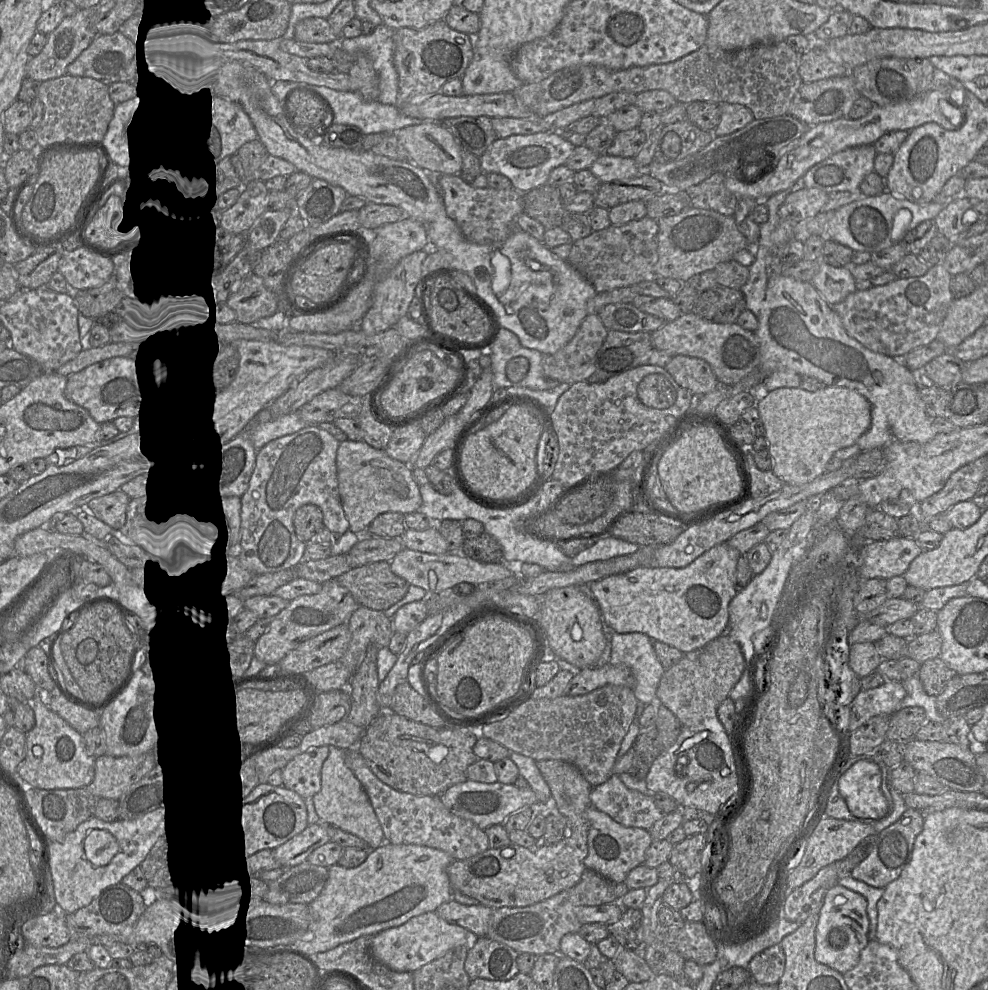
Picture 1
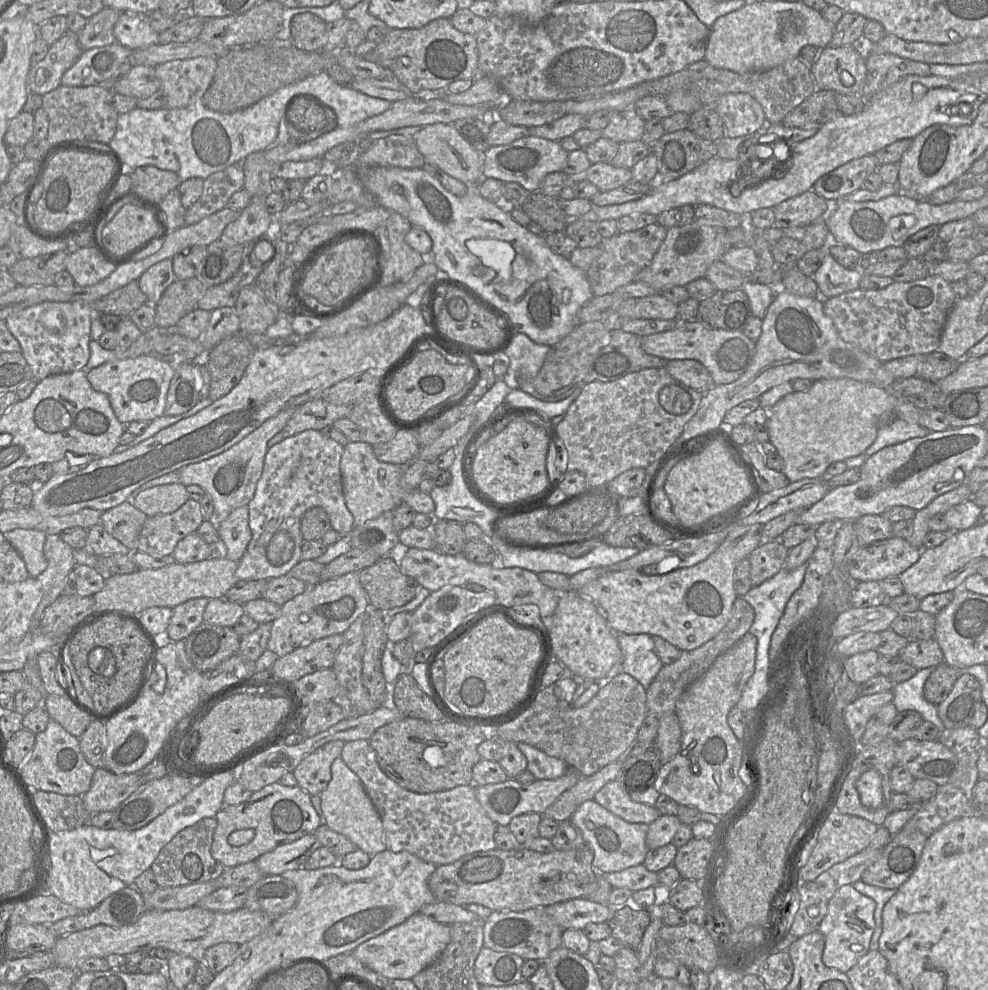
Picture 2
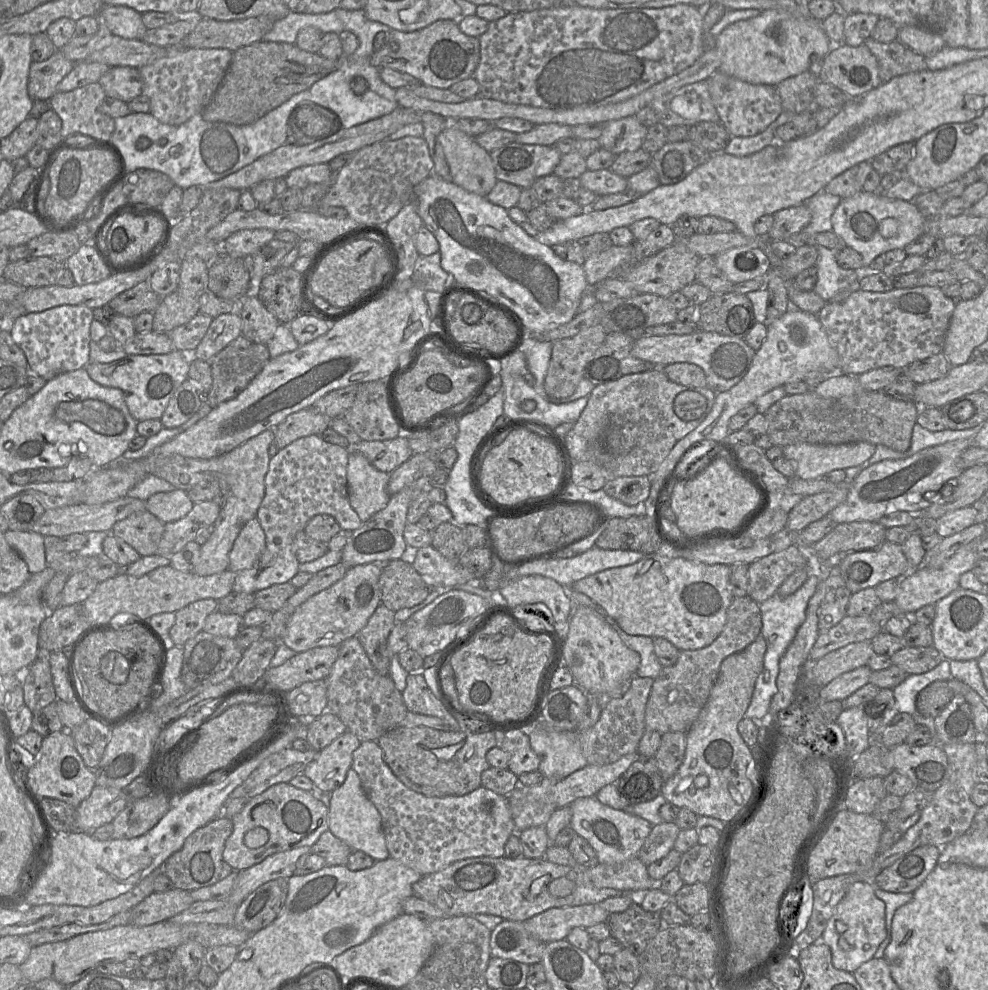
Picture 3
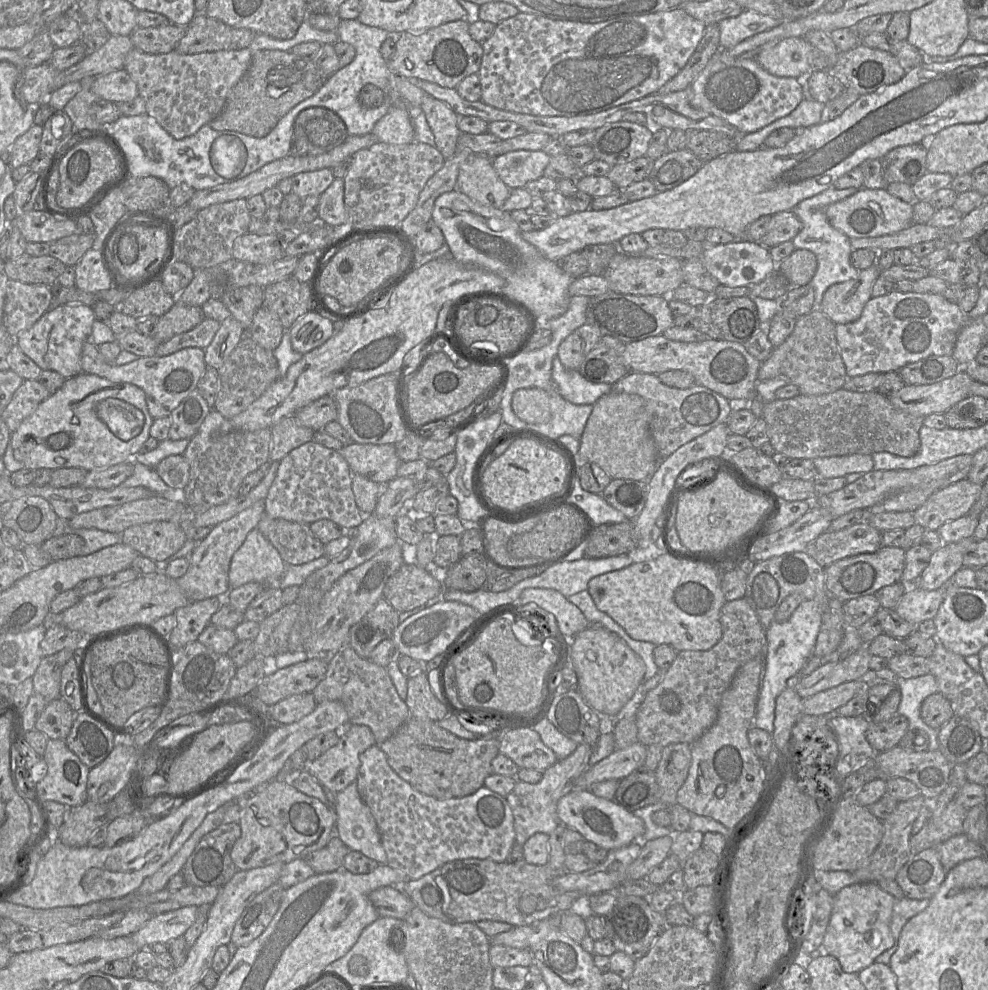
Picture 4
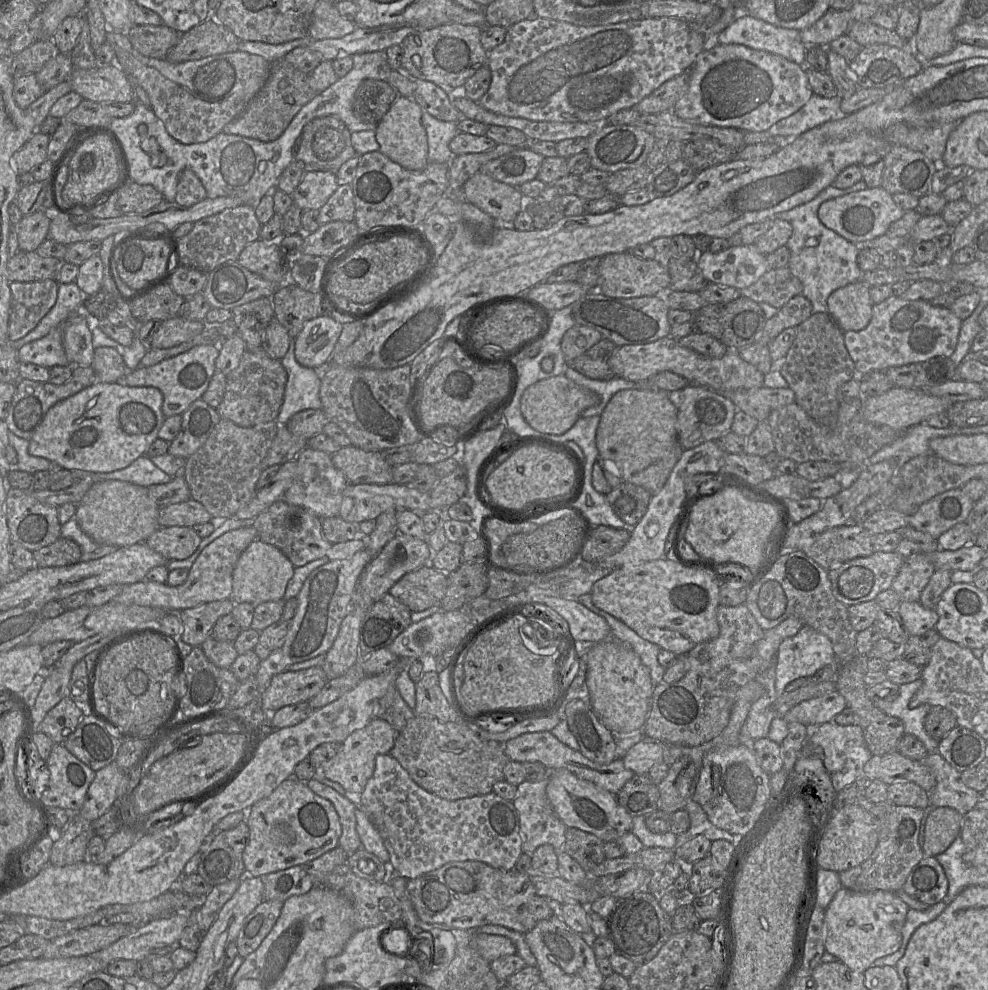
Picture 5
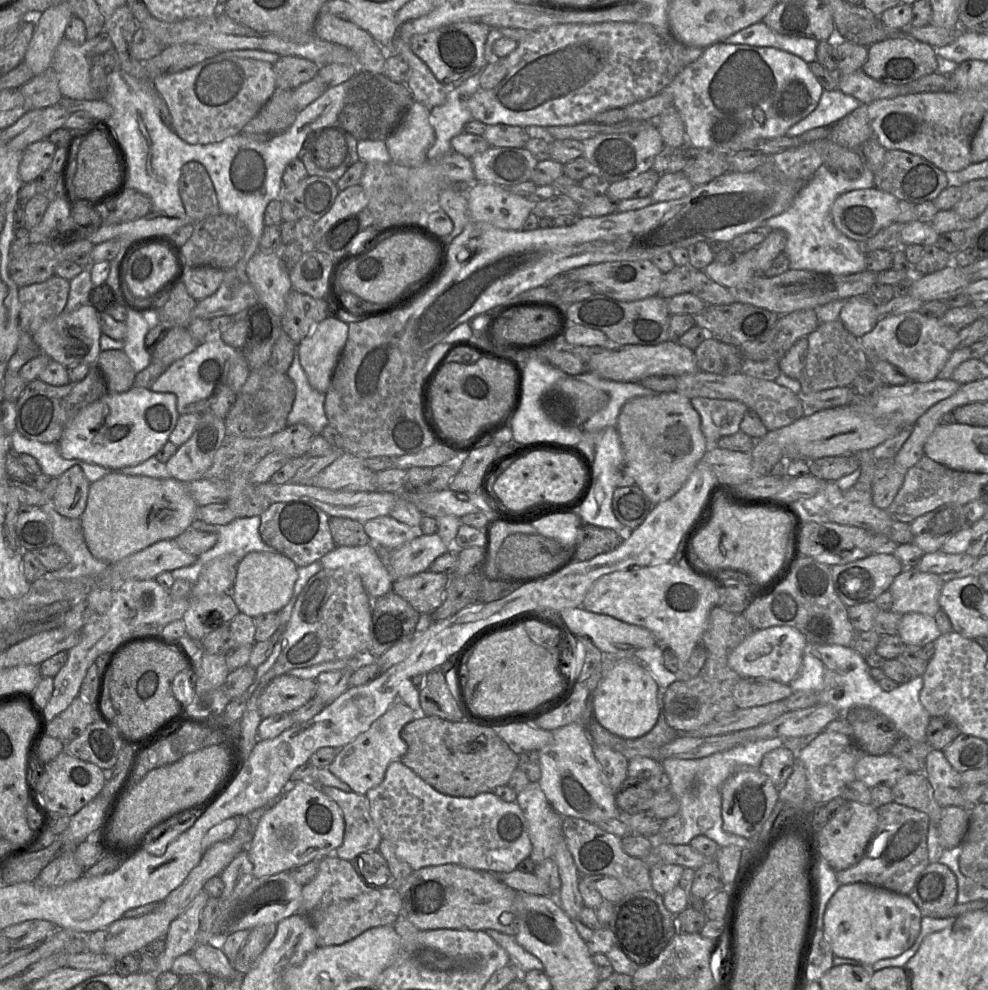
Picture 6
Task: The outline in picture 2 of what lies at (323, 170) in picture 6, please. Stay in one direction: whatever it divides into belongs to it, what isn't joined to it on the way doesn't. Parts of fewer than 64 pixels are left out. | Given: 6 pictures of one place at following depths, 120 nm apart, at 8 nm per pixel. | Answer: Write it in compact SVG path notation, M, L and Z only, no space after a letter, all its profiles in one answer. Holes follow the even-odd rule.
M297 95L286 107L286 128L292 143L312 141L337 127L334 110L313 96Z

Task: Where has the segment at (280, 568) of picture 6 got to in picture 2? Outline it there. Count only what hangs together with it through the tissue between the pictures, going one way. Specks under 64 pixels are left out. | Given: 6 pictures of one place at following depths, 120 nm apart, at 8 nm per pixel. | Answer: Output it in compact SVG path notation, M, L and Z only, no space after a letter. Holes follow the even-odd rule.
M248 506L232 510L226 519L217 525L217 531L223 555L239 562L251 540Z

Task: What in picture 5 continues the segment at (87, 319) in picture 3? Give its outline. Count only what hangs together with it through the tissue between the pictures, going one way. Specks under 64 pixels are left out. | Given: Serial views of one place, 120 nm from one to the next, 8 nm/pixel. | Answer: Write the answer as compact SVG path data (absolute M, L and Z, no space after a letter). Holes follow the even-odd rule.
M63 324L41 339L27 343L18 350L20 362L33 363L48 369L70 365L63 346Z

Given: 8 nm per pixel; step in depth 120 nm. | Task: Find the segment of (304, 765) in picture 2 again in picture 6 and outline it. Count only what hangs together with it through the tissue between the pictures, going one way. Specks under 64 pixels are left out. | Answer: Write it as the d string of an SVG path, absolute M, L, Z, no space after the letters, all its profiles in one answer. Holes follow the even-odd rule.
M396 701L382 716L374 721L368 730L359 734L354 740L338 749L329 771L360 795L378 786L384 779L386 769L391 762L400 761L407 752L407 745L400 737L404 725L424 714L415 713L410 707Z

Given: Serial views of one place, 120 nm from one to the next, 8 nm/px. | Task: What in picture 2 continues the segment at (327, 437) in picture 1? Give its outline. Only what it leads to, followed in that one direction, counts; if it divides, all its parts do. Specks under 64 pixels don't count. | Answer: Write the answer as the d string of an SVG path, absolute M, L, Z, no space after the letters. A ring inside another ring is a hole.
M305 430L267 450L262 475L248 503L251 540L238 562L237 580L270 580L287 575L301 558L301 518L314 507L323 508L332 529L350 535L355 527L342 488L340 460L344 447L319 430Z

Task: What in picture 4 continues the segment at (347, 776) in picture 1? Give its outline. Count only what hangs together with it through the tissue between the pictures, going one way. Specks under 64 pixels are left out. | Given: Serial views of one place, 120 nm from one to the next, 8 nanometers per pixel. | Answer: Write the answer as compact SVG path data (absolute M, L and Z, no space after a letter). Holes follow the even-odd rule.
M352 782L336 794L334 834L348 847L379 865L387 864L376 821Z

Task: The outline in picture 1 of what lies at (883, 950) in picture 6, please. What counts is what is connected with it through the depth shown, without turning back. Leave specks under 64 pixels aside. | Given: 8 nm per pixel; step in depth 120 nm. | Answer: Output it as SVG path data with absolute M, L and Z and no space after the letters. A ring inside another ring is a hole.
M834 885L825 895L815 931L815 959L844 974L857 965L862 950L869 942L870 920L866 898L844 886Z

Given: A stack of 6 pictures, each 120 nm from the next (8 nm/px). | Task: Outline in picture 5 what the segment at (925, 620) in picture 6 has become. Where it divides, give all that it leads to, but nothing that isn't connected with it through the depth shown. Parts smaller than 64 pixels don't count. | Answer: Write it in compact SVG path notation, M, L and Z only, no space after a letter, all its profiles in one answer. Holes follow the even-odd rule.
M919 601L901 602L898 612L911 636L922 636L934 629L939 620L937 610L925 608Z

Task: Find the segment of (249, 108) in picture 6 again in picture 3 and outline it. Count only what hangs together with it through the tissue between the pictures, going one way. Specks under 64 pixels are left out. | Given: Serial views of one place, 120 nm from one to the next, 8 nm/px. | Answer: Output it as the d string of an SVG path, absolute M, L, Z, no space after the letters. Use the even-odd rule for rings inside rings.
M184 49L140 68L142 94L150 100L150 113L169 125L181 125L202 113L219 87L232 55L233 52L228 49Z

